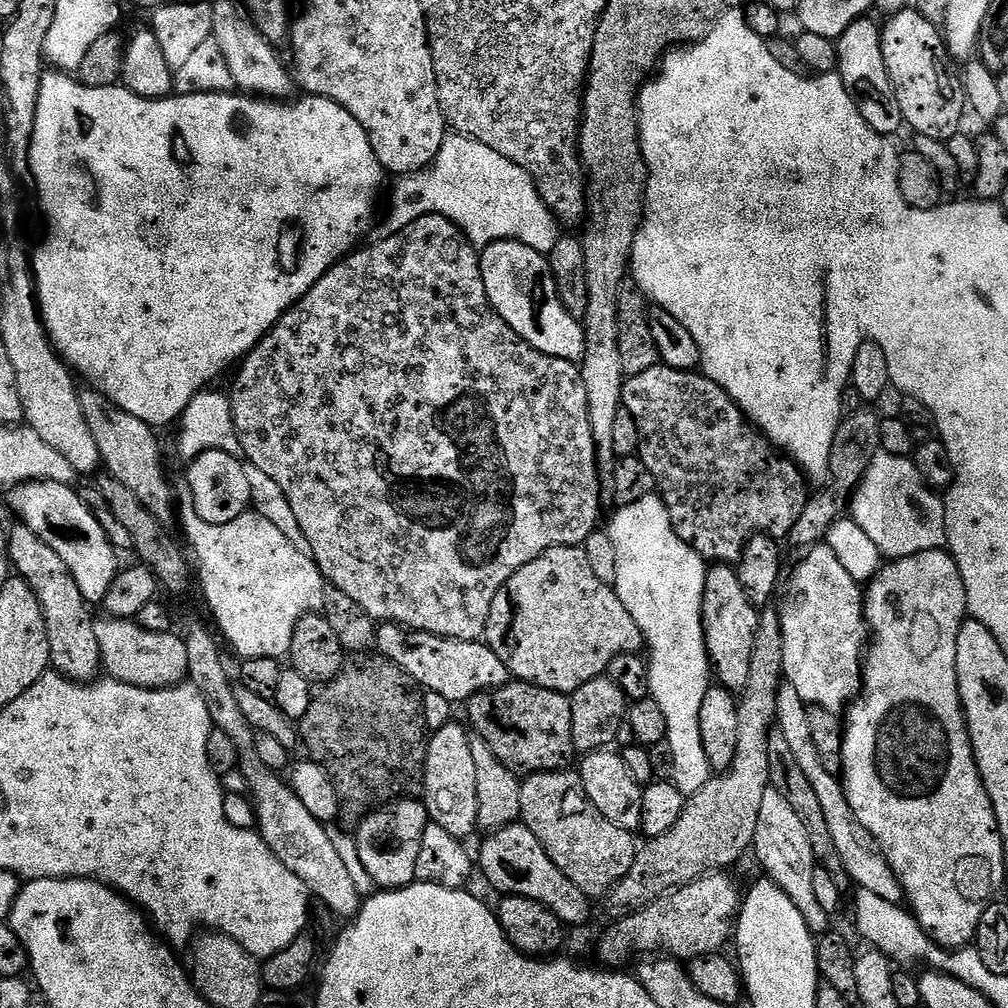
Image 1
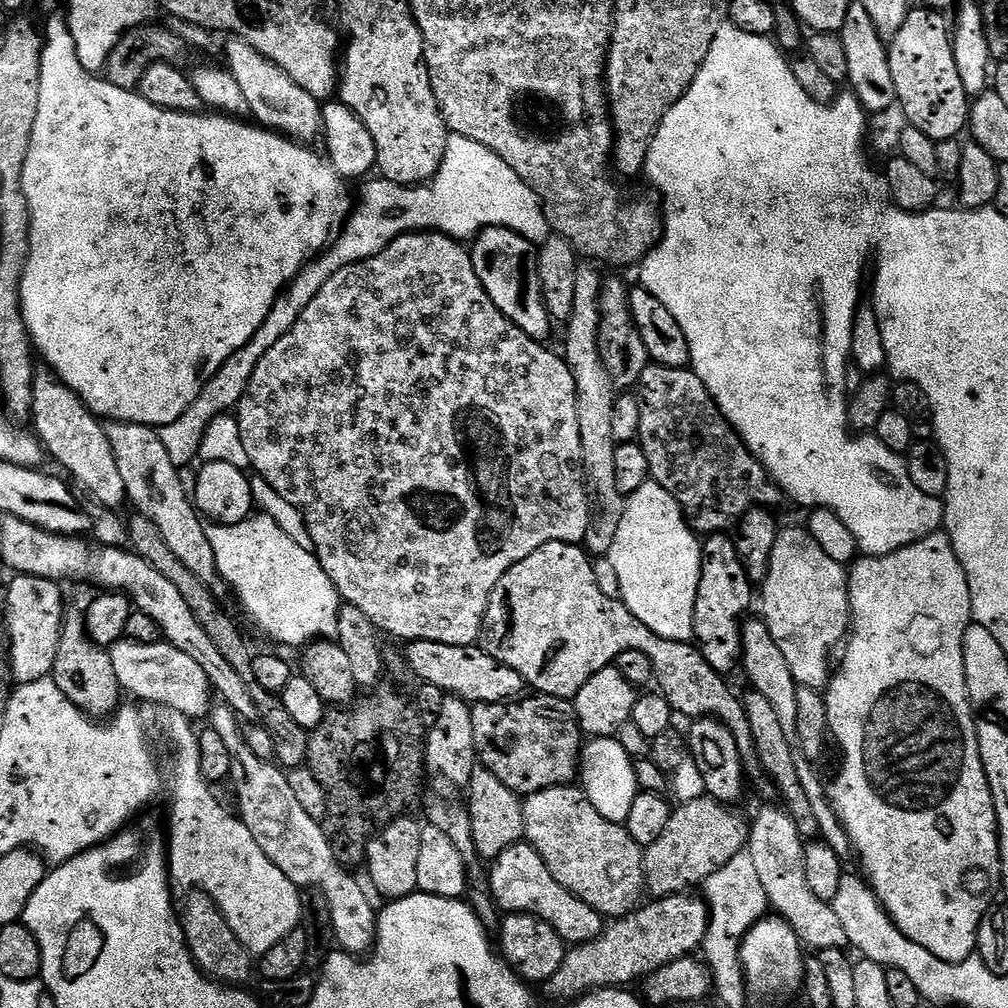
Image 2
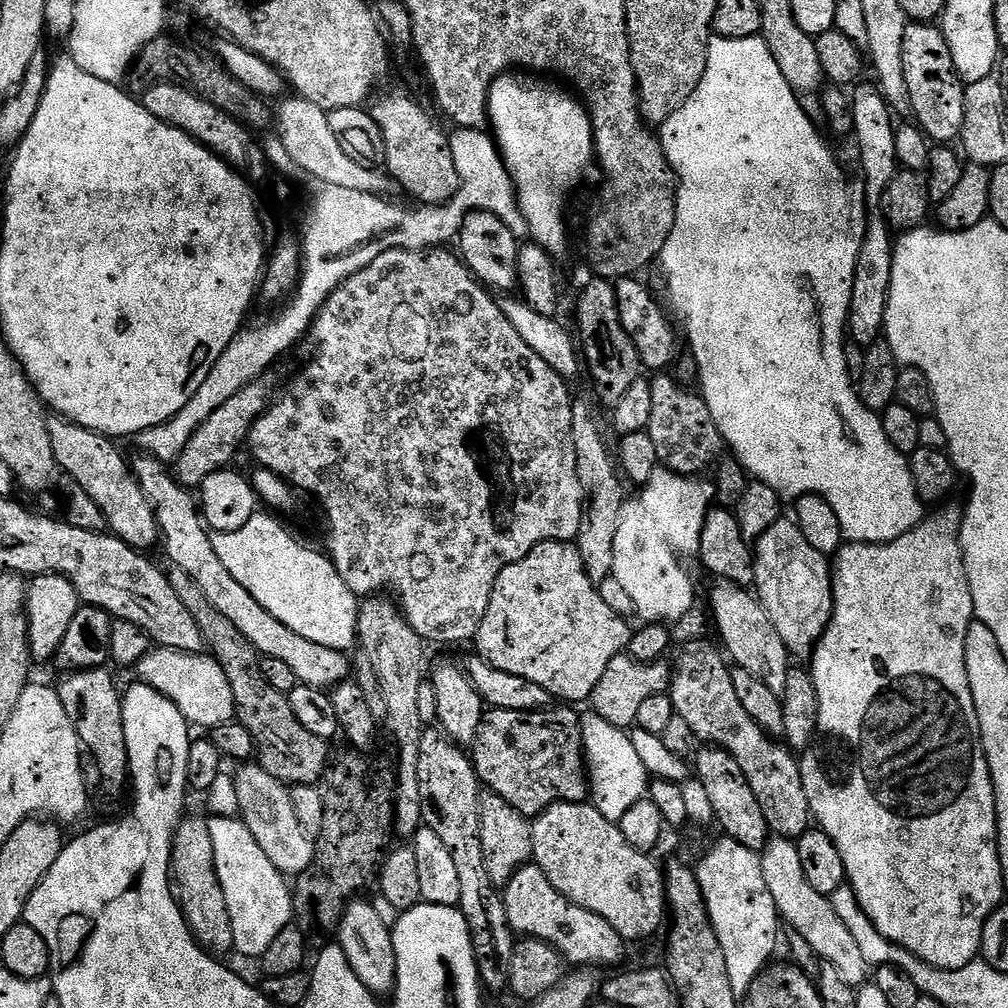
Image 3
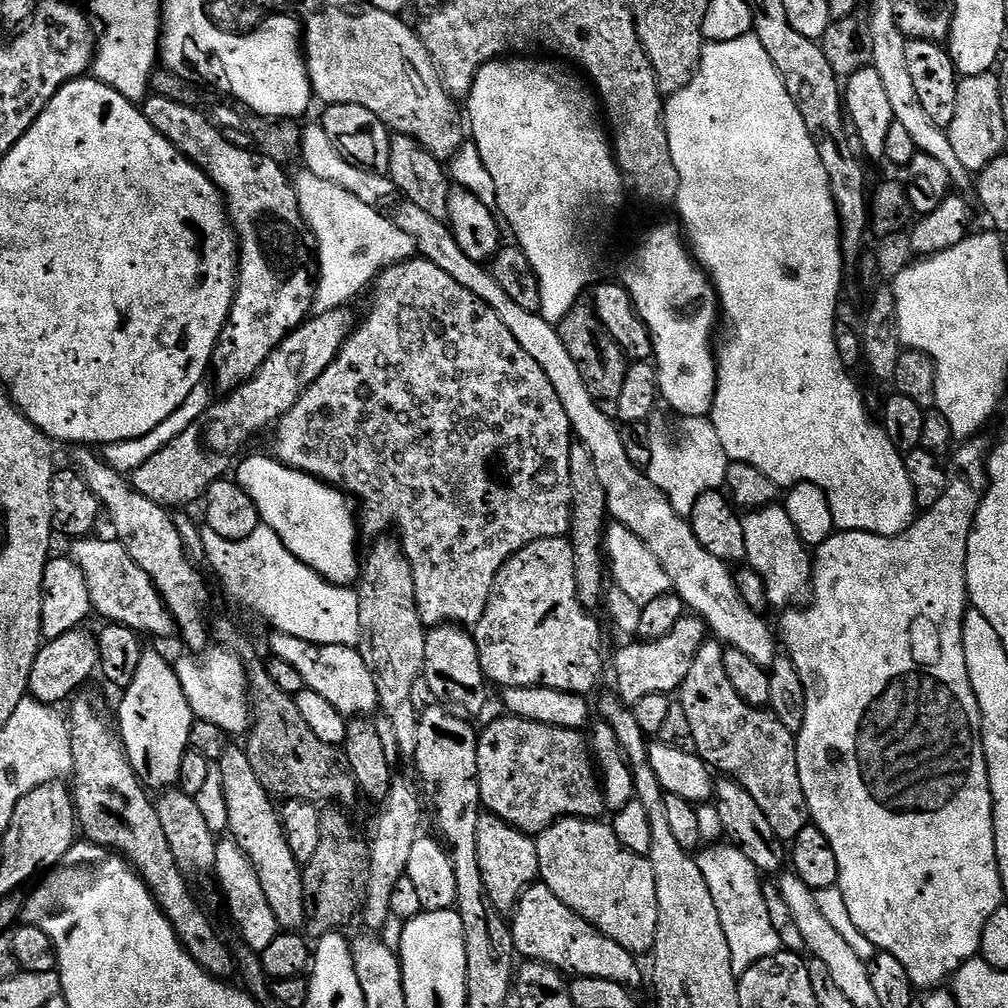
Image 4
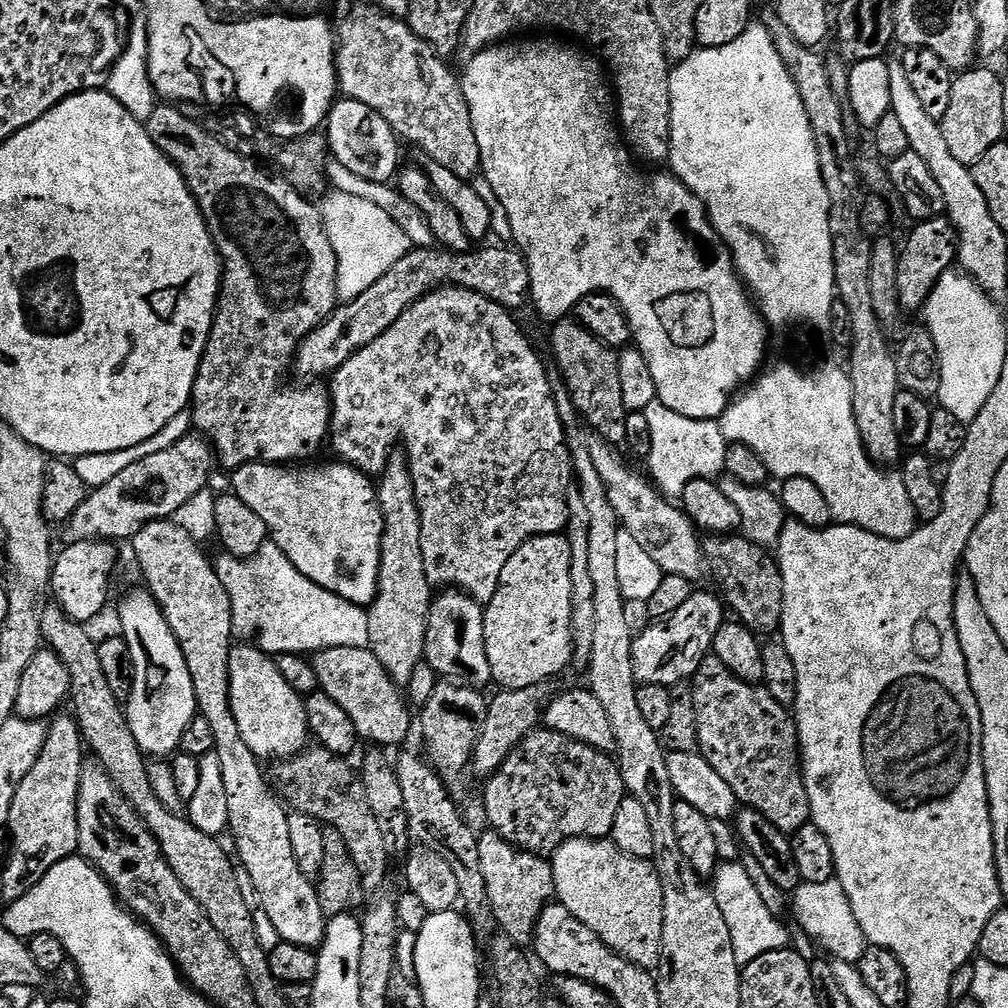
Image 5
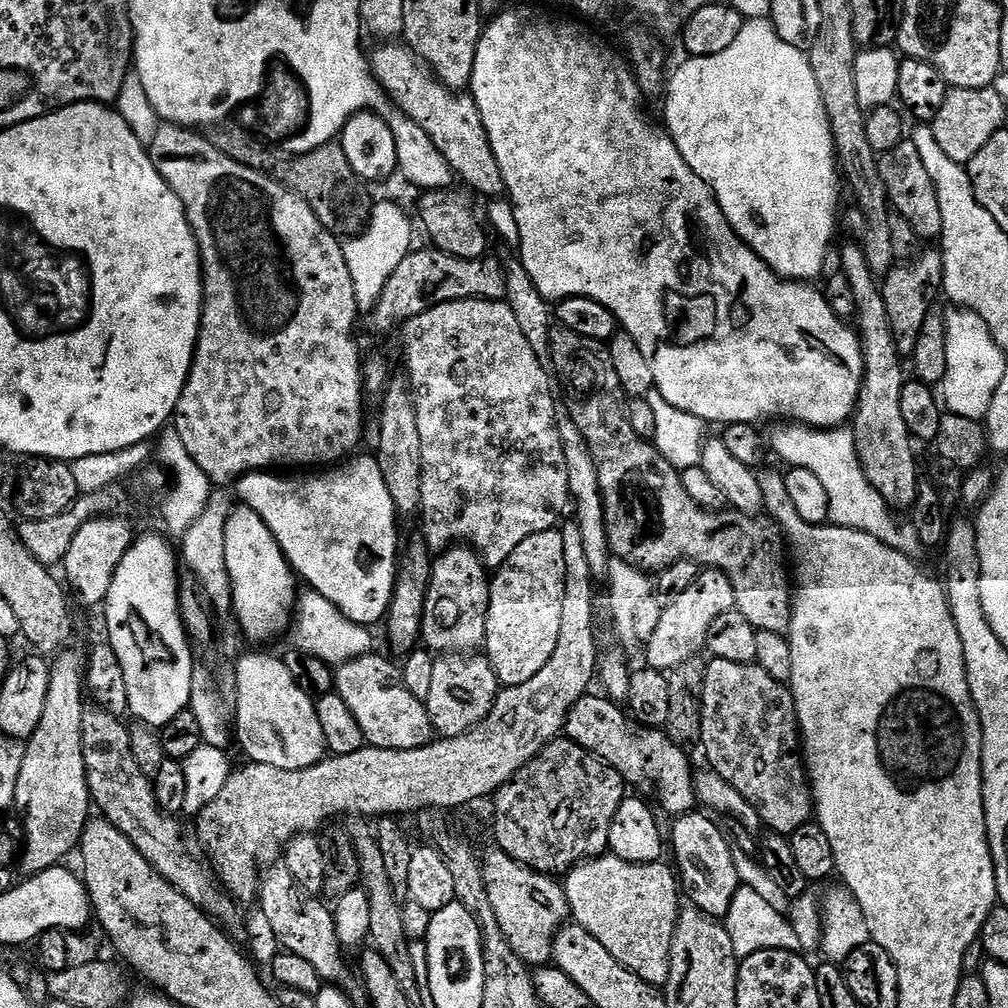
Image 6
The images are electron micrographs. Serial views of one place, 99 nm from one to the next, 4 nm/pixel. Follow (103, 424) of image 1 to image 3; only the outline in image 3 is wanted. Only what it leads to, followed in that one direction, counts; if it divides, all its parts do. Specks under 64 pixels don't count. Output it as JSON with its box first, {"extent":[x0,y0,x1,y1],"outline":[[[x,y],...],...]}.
{"extent":[131,454,349,690],"outline":[[[147,454],[137,457],[131,461],[132,472],[142,486],[142,494],[146,494],[156,511],[162,545],[170,563],[178,566],[178,570],[186,570],[186,574],[202,586],[202,594],[206,594],[207,600],[245,636],[246,642],[255,646],[261,657],[280,659],[294,670],[297,681],[306,686],[331,690],[337,684],[345,683],[349,679],[349,657],[326,646],[318,646],[318,642],[310,642],[310,638],[302,638],[302,634],[294,634],[290,626],[282,626],[274,614],[262,610],[262,606],[254,602],[254,594],[250,594],[250,590],[222,566],[222,558],[218,558],[214,546],[210,546],[209,529],[202,519],[197,497],[176,479],[169,465]]]}

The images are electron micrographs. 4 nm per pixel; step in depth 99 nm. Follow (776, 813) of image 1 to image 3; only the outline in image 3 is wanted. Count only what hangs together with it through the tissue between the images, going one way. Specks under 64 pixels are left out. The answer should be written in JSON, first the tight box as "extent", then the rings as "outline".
{"extent":[760,839,870,985],"outline":[[[769,839],[760,860],[762,875],[771,897],[774,898],[779,919],[802,934],[814,950],[814,954],[823,963],[834,966],[834,970],[842,974],[847,984],[863,985],[869,979],[870,965],[866,962],[866,958],[862,958],[862,950],[859,949],[858,942],[850,934],[850,930],[842,923],[842,918],[834,914],[831,899],[818,894],[818,890],[810,887],[810,881],[806,879],[806,873],[802,871],[802,861],[798,859],[796,841]]]}

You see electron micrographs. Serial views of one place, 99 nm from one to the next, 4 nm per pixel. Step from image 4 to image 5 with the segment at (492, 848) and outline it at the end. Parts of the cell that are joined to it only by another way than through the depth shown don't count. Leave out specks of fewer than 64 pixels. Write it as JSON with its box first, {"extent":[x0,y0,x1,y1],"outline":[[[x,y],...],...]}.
{"extent":[478,830,556,945],"outline":[[[491,830],[479,833],[478,859],[482,865],[482,878],[486,878],[490,906],[494,910],[498,926],[516,944],[531,945],[538,918],[553,899],[556,890],[551,863],[543,856],[515,848]]]}

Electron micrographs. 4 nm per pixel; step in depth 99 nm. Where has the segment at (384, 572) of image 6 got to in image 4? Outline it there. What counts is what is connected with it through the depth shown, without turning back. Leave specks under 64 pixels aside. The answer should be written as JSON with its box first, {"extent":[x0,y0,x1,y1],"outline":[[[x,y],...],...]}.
{"extent":[234,455,362,585],"outline":[[[271,455],[247,456],[235,465],[234,479],[246,494],[250,494],[263,527],[274,530],[278,538],[282,538],[286,550],[310,566],[310,570],[317,572],[323,580],[355,585],[362,571],[362,556],[356,553],[358,512],[353,501],[339,488],[305,472],[287,468]]]}

